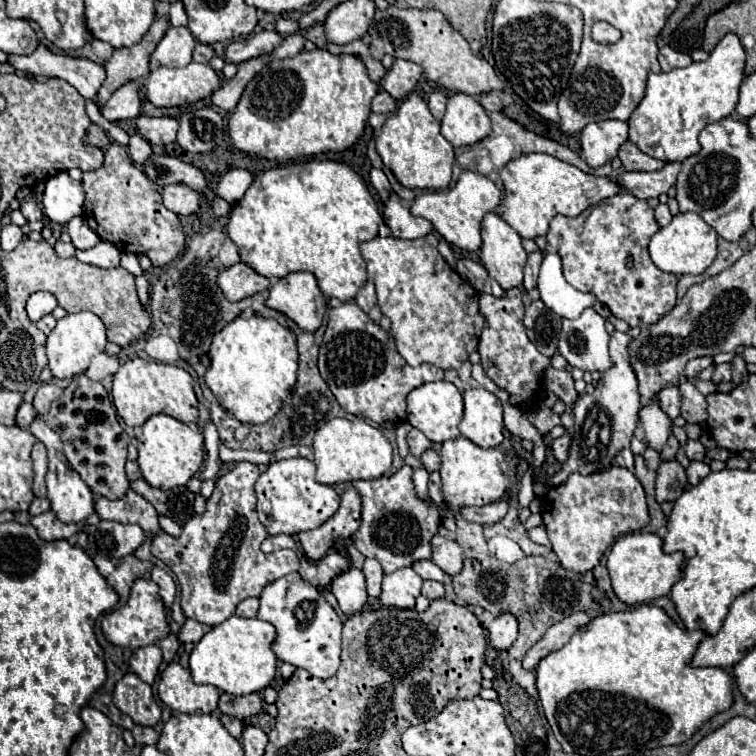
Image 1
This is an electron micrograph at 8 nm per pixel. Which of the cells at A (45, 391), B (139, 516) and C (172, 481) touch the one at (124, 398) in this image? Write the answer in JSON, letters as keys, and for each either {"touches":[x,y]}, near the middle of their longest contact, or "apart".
{"A":"apart","B":"apart","C":{"touches":[167,415]}}

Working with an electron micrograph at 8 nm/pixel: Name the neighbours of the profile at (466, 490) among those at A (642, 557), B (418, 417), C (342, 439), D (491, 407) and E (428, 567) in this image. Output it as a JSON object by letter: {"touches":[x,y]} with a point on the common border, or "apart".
{"A":"apart","B":{"touches":[450,439]},"C":"apart","D":{"touches":[477,444]},"E":"apart"}

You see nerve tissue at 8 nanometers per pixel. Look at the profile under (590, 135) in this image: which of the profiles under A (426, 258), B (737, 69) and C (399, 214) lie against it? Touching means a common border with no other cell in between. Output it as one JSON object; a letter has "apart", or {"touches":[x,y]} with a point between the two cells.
{"A":"apart","B":{"touches":[628,130]},"C":"apart"}

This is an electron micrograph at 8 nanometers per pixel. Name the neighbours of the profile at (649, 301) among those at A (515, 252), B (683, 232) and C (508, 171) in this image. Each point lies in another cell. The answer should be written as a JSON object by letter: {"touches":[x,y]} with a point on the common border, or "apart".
{"A":"apart","B":{"touches":[651,258]},"C":{"touches":[581,212]}}

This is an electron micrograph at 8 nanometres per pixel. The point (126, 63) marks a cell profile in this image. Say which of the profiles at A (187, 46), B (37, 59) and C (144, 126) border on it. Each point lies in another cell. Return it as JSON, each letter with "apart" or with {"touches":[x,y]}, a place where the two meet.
{"A":{"touches":[156,45]},"B":{"touches":[102,83]},"C":"apart"}

